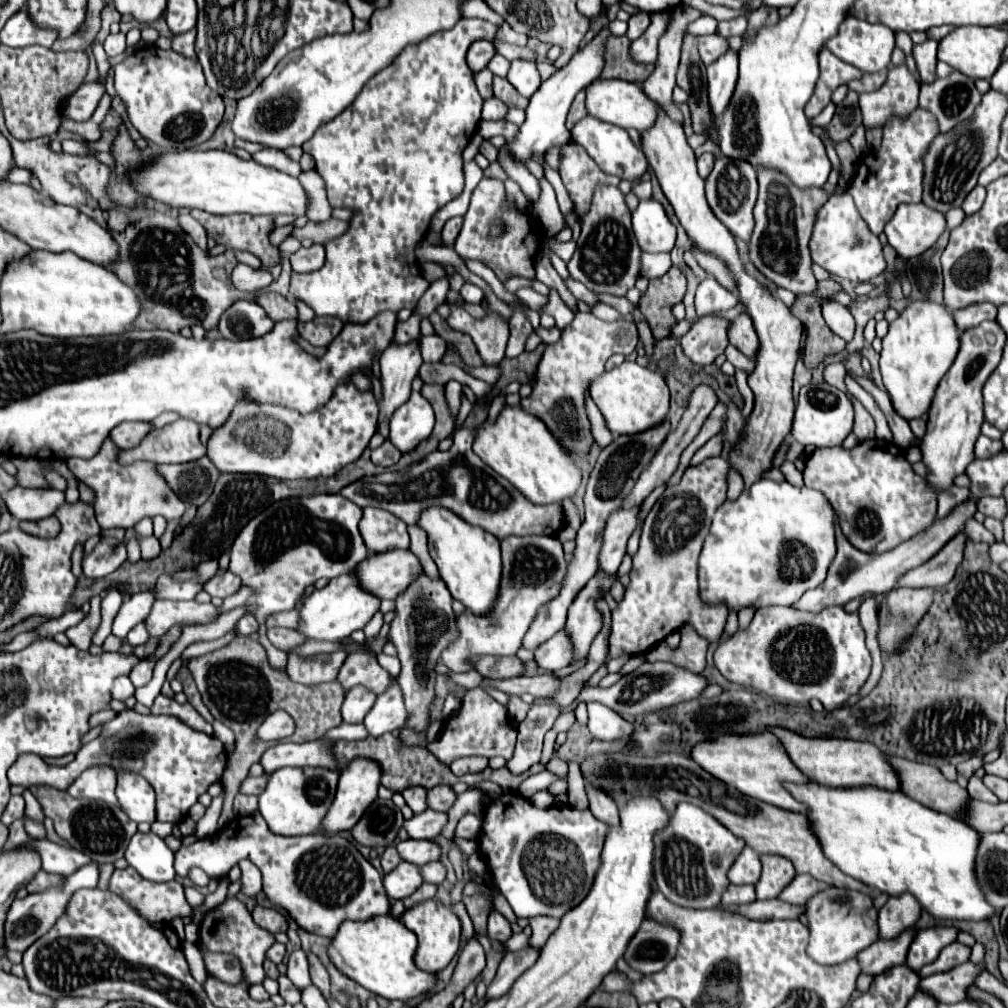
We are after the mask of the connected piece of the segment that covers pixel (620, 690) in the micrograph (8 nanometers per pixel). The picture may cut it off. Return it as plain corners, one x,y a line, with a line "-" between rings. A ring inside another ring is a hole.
644,662
640,668
636,668
632,674
622,676
614,686
602,690
602,688
590,688
586,694
586,700
598,700
600,704
606,704
618,714
630,714
630,716
642,716
654,710
670,708
676,702
686,702
692,698
698,698
700,692
706,688
706,680
698,674
692,674
684,668
678,668
668,662
656,662
648,664

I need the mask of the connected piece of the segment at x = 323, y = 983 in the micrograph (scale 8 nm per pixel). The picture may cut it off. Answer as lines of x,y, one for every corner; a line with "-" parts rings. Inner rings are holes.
306,952
306,956
308,956
308,964
310,964
312,984
316,984
316,986
322,990
322,994
328,998
328,994
330,994
330,976
328,976
326,968
322,966
322,962
318,960
318,956
316,956
316,954

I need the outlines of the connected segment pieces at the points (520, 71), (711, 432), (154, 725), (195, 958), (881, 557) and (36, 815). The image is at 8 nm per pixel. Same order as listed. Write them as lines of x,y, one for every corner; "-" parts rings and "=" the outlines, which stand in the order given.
512,60
506,78
526,98
530,98
540,88
540,76
536,64
528,60
=
718,402
718,406
710,412
710,418
706,418
702,430
698,432
698,438
694,438
694,442
690,442
690,446
682,452
678,470
672,474
672,478
666,482
666,486
674,486
674,484
678,484
680,478
682,478
682,474
684,474
684,470
688,468
690,458
694,456
694,452
696,452
704,442
708,442
712,436
716,436
716,434
722,430
722,416
724,416
724,410
720,410
720,402
=
122,710
116,718
102,724
96,740
82,746
76,758
66,766
48,766
36,754
22,754
8,770
8,780
30,788
34,784
54,786
66,790
84,770
94,764
108,764
116,772
138,772
156,790
156,818
162,822
180,822
186,818
192,804
202,796
210,784
218,782
224,766
226,752
218,738
196,732
174,716
142,716
136,710
=
184,941
181,948
186,956
188,964
190,965
189,968
192,976
198,981
198,983
203,985
208,974
197,944
=
966,500
964,504
956,506
944,520
936,520
932,526
928,526
924,532
916,534
914,538
906,540
904,544
896,546
894,550
890,552
884,552
884,554
864,554
860,550
856,550
840,530
836,530
836,546
838,546
838,552
836,552
836,558
828,570
828,576
826,580
814,588
814,590
808,590
800,602
796,604
796,608
800,610
810,610
810,612
820,612
822,608
826,606
834,606
834,604
846,604
850,602
852,598
864,594
864,592
872,592
874,596
880,594
880,592
886,592
886,590
892,590
894,588
894,582
898,580
900,574
904,574
906,570
926,562
928,558
932,558
952,536
956,536
962,528
964,528
964,522
976,512
976,500
=
24,790
22,796
24,796
24,800
26,800
26,814
28,814
28,818
42,822
42,820
44,820
44,814
42,814
42,808
40,808
38,800
32,796
32,792
30,792
30,790

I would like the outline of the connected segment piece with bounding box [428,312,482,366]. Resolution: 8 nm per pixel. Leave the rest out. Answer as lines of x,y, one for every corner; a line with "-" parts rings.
438,312
430,314
428,320
432,322
432,326
434,326
434,330
436,330
438,336
442,336
446,342
454,344
456,354
462,358
462,362
464,362
466,366
480,366
480,364
482,364
482,360
480,360
480,356
478,356
478,352
476,352
476,346
474,346
472,338
470,338
468,334
452,330

